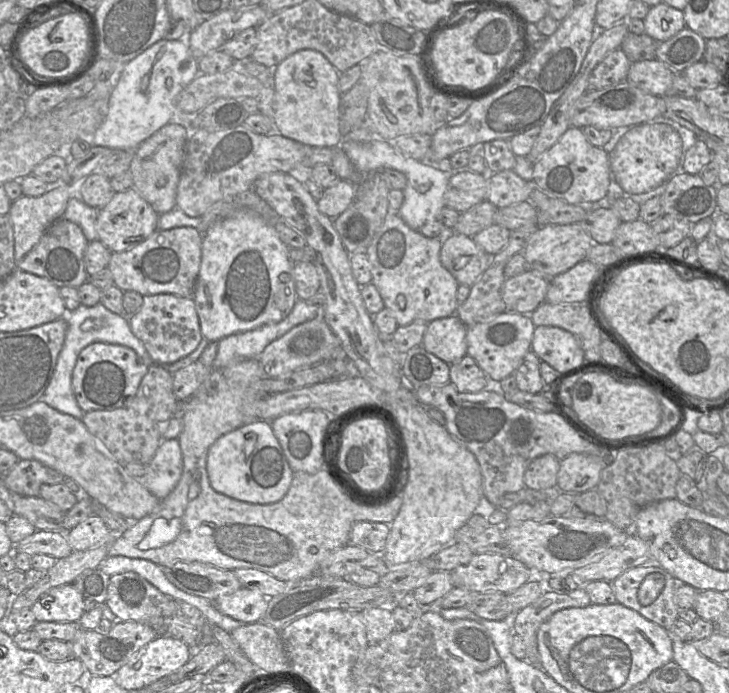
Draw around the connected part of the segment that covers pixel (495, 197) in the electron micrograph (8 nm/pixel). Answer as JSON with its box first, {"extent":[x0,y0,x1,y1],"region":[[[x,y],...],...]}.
{"extent":[487,170,535,209],"region":[[[514,170],[489,174],[488,181],[487,201],[498,209],[528,201],[535,187],[532,181],[522,179]]]}

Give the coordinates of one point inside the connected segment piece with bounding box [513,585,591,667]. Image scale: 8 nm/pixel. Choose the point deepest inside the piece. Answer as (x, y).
(526, 622)

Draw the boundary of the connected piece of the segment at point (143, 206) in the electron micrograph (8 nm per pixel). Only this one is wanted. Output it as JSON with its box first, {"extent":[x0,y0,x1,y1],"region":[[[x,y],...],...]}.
{"extent":[95,189,160,253],"region":[[[134,189],[115,193],[108,204],[97,209],[95,228],[98,240],[112,253],[130,250],[157,231],[157,222],[160,215]]]}

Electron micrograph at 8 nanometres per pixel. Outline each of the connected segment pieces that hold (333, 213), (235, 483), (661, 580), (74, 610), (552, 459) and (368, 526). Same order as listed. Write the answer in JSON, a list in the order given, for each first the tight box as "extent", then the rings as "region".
[{"extent":[317,180,356,219],"region":[[[340,180],[336,185],[324,190],[317,205],[321,213],[335,219],[346,211],[355,199],[356,185],[346,180]]]},{"extent":[206,420,295,504],"region":[[[269,420],[251,421],[218,438],[208,450],[206,469],[215,491],[253,504],[281,500],[287,494],[295,473]]]},{"extent":[609,561,684,630],"region":[[[651,561],[648,564],[631,568],[609,583],[611,583],[617,603],[635,610],[664,629],[668,630],[678,619],[680,608],[675,603],[675,592],[684,583],[675,579],[656,562]]]},{"extent":[30,584,84,622],"region":[[[72,584],[50,588],[45,595],[52,598],[49,608],[42,602],[42,596],[30,608],[36,622],[78,622],[84,611],[84,597]]]},{"extent":[525,454,560,490],"region":[[[544,454],[535,458],[525,471],[525,487],[542,490],[556,486],[559,468],[560,459],[553,454]]]},{"extent":[348,521,390,552],"region":[[[368,521],[353,524],[348,545],[359,546],[370,552],[382,552],[390,532],[390,525]]]}]

